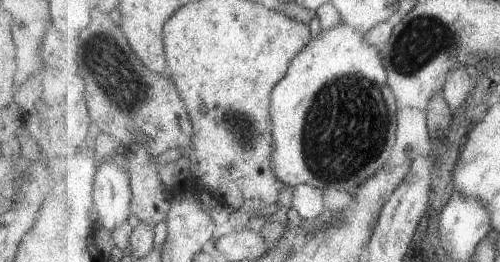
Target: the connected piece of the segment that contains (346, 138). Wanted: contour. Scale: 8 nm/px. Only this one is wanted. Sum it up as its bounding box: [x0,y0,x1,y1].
[271,22,398,193]

